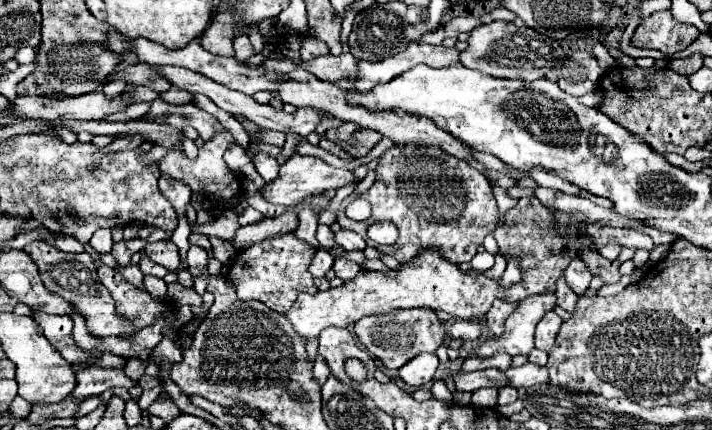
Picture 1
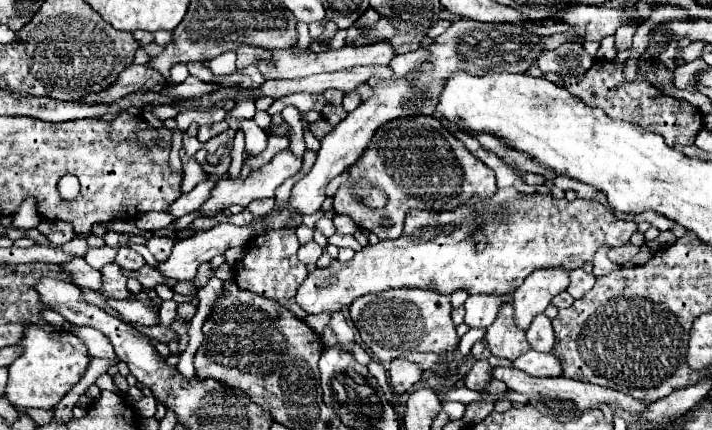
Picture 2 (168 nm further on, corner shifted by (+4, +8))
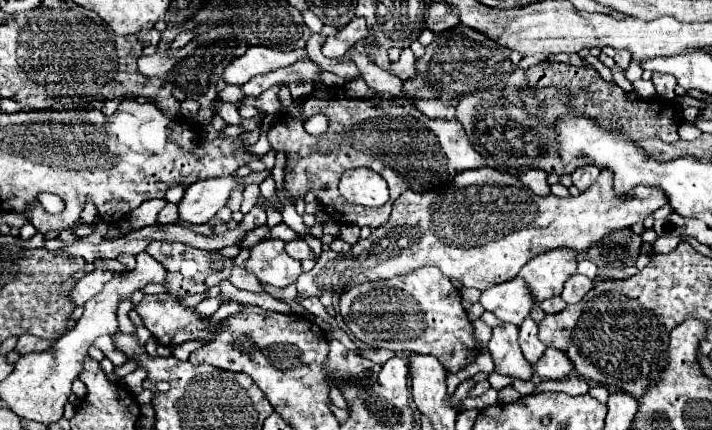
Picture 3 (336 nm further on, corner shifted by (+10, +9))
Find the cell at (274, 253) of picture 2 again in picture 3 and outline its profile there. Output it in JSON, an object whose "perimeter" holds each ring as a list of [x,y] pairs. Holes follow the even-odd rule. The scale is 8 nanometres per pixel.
{"perimeter":[[[261,240],[251,248],[251,258],[243,264],[249,272],[253,272],[259,282],[271,284],[275,288],[285,288],[295,284],[301,274],[301,264],[285,254],[285,242],[281,240]]]}

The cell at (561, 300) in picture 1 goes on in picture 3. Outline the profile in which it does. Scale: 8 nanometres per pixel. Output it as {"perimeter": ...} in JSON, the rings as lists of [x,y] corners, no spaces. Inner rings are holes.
{"perimeter":[[[555,296],[555,298],[549,298],[549,300],[541,302],[541,308],[543,308],[543,312],[545,312],[545,314],[557,314],[557,312],[565,310],[565,308],[567,308],[567,304],[565,304],[559,296]]]}

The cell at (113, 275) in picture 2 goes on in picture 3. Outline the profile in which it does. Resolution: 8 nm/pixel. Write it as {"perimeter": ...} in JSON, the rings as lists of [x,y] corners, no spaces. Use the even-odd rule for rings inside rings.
{"perimeter":[[[93,270],[91,274],[83,276],[83,278],[75,284],[75,288],[73,288],[71,294],[69,294],[69,296],[71,296],[71,302],[77,304],[77,306],[83,306],[87,300],[91,300],[93,296],[97,296],[97,294],[103,290],[105,282],[109,282],[111,278],[113,278],[111,272]]]}

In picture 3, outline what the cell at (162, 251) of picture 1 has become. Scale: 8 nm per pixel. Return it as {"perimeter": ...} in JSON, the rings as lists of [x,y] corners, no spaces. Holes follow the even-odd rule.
{"perimeter":[[[151,242],[145,252],[149,252],[149,256],[153,256],[157,262],[161,262],[165,266],[167,278],[163,284],[171,296],[187,296],[187,294],[195,294],[195,292],[205,292],[211,286],[227,280],[231,276],[231,268],[233,268],[233,262],[227,256],[221,256],[219,252],[197,250],[197,248],[181,244],[181,242]],[[211,264],[221,264],[223,270],[211,272]]]}

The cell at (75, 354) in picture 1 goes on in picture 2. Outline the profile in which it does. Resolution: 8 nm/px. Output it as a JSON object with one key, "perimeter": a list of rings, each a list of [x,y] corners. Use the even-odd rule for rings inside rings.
{"perimeter":[[[75,327],[73,335],[77,339],[83,339],[87,351],[89,351],[89,357],[105,357],[105,359],[115,359],[115,353],[113,353],[113,347],[111,343],[107,341],[107,337],[91,327]]]}

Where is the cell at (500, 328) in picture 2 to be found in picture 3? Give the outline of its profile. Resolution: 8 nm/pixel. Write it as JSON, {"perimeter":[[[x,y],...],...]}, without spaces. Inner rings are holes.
{"perimeter":[[[513,324],[493,328],[493,338],[487,348],[493,356],[495,370],[499,374],[509,376],[513,380],[531,380],[533,370],[519,348],[517,334],[519,334],[519,328]]]}

